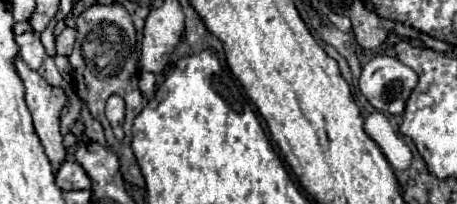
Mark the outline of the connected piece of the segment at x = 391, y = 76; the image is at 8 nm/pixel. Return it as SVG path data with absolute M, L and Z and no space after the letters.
M394 56L372 58L360 76L360 92L368 98L368 102L376 110L384 110L394 116L404 110L416 84L418 74Z

